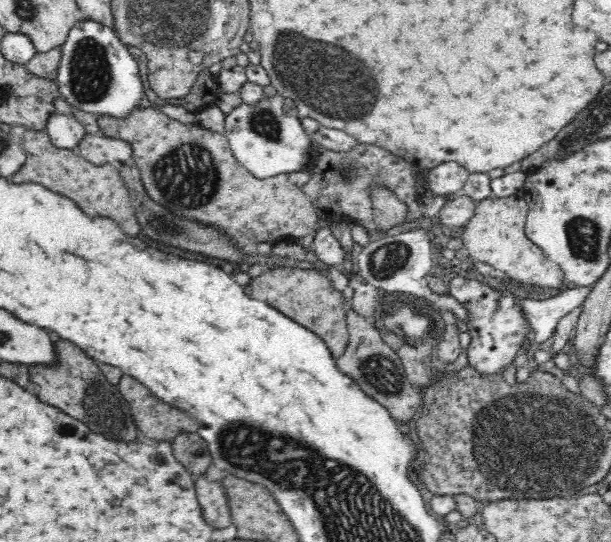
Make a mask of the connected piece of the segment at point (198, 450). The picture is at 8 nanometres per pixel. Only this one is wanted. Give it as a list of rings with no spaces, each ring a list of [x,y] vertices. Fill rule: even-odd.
[[[184,430],[171,441],[174,457],[184,465],[190,474],[202,475],[213,463],[208,443],[200,438],[198,431]]]

